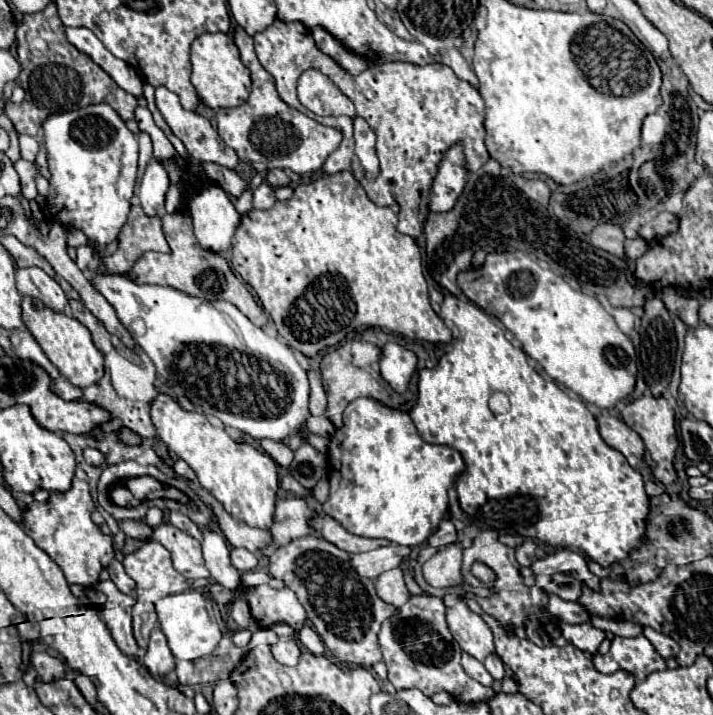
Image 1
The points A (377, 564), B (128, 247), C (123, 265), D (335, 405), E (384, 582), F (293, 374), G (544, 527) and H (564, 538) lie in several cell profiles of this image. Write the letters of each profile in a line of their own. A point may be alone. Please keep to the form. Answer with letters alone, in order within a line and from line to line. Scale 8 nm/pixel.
A
B C
D
E
F
G H

